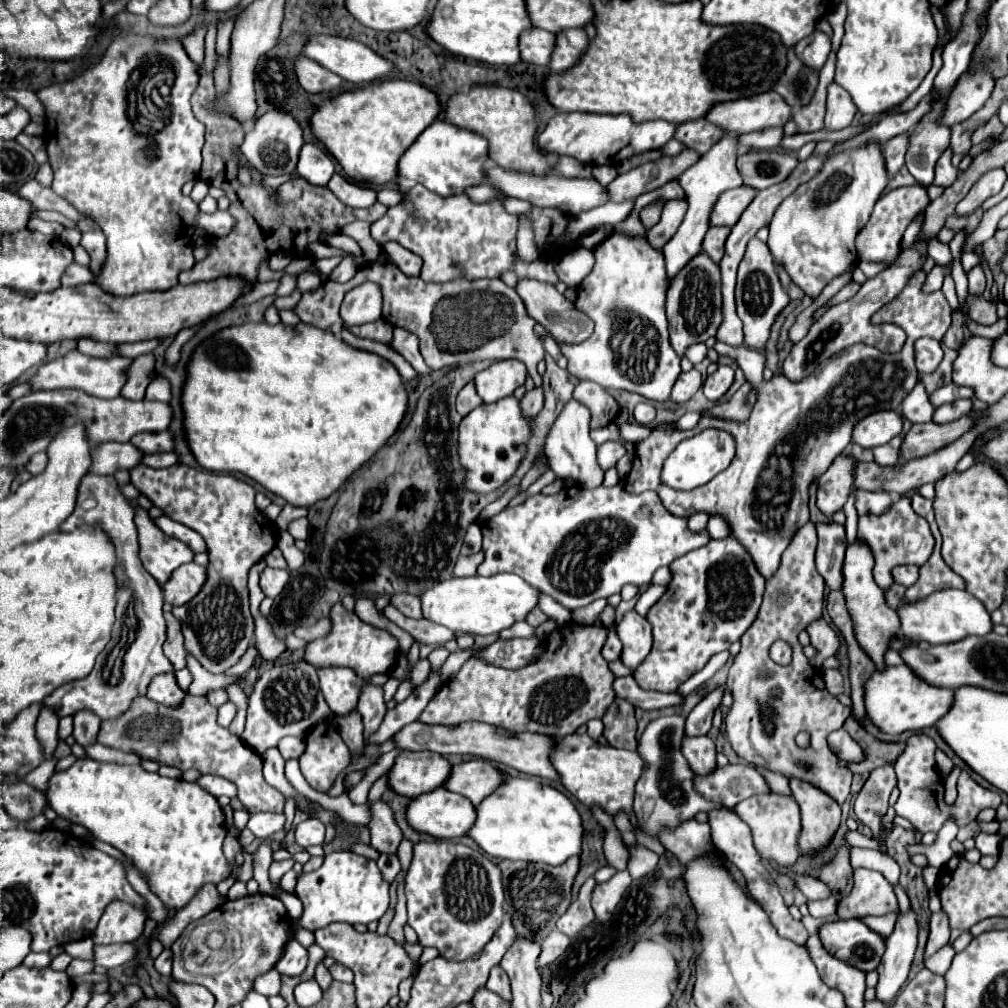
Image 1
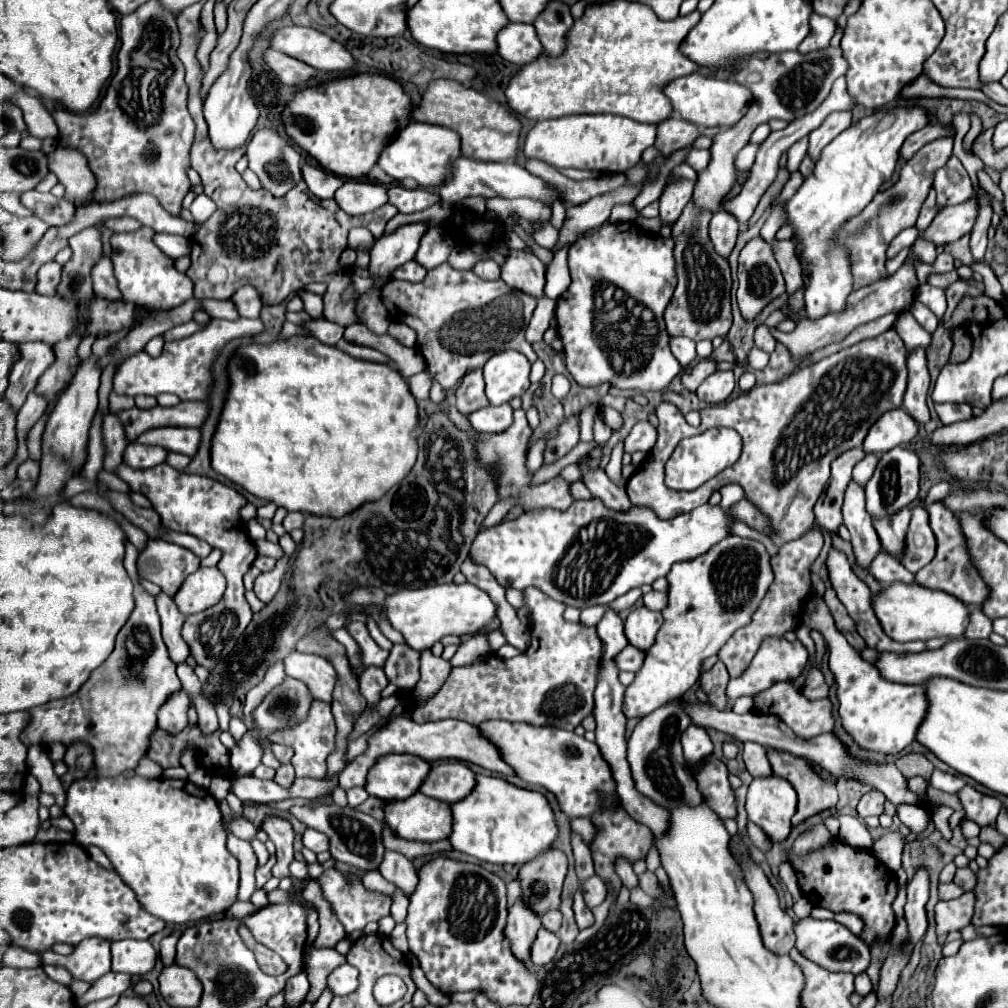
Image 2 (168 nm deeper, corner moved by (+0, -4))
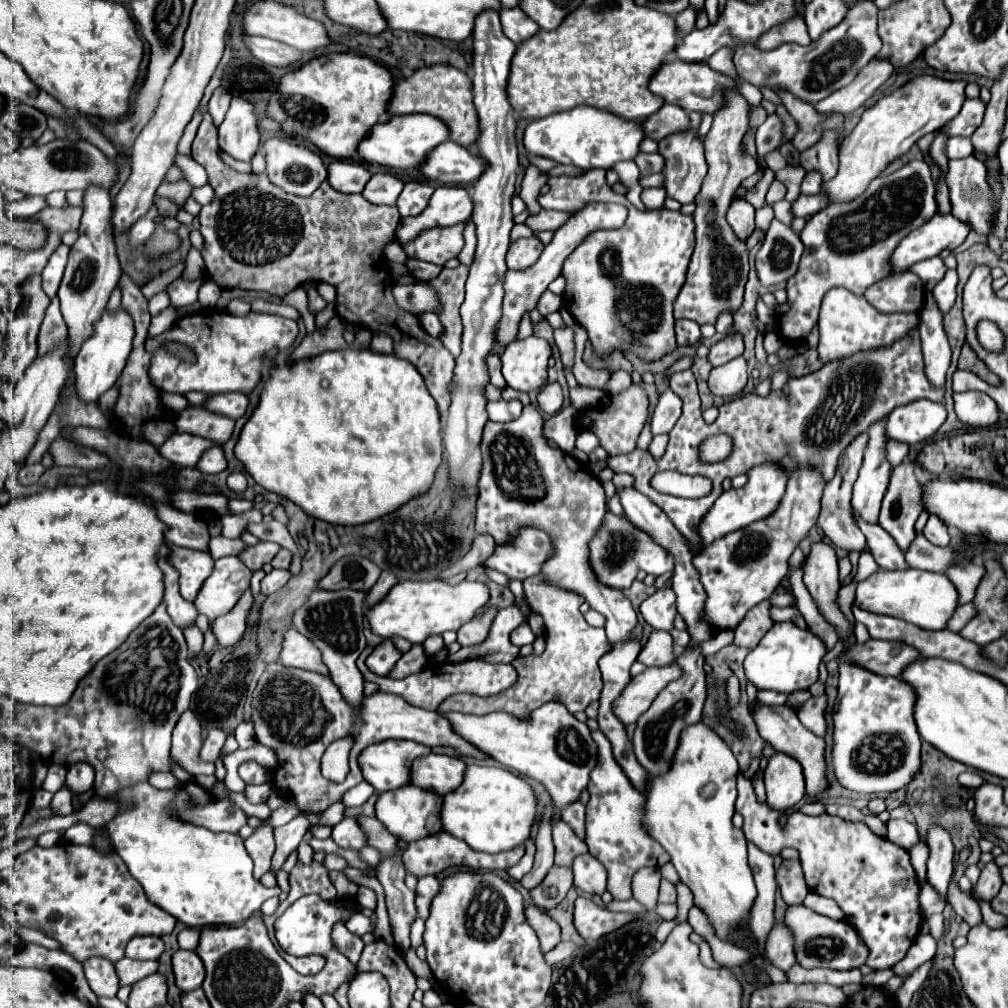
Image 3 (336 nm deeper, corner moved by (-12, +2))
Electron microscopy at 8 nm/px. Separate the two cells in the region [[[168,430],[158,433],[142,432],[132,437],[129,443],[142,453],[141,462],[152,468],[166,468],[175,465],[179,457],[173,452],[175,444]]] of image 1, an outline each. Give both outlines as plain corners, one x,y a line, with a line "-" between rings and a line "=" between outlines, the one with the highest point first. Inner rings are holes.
168,430
158,433
142,432
132,437
129,443
137,447
143,454
164,453
173,451
175,444
=
164,452
154,454
143,454
141,462
143,465
148,465
152,468
166,468
175,465
178,462
179,457
176,452

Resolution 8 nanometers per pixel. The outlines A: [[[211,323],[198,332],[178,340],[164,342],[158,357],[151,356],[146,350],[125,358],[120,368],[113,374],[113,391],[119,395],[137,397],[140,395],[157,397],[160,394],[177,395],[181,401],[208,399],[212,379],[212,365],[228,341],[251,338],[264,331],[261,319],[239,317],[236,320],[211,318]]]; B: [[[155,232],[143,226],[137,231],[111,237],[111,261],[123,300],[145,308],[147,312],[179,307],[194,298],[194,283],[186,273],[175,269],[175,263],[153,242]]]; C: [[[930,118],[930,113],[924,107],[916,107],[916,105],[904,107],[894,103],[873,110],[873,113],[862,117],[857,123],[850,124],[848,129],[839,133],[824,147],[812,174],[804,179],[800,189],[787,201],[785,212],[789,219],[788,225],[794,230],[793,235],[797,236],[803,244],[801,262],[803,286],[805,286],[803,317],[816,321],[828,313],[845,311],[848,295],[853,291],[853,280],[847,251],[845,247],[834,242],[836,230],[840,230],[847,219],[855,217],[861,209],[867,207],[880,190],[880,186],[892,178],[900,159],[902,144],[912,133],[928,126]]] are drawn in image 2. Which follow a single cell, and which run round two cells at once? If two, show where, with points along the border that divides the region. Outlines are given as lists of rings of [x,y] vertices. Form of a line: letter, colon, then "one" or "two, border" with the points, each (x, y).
A: one
B: one
C: one

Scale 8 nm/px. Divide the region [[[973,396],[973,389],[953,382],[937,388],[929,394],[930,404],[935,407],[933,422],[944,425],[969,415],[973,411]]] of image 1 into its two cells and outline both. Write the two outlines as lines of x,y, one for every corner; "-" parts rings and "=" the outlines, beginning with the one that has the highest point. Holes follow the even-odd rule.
950,382
937,388
932,394
929,394
929,401
935,408
952,403
958,399
971,399
974,396
974,390
970,387
964,387
=
958,399
937,407
933,413
933,422
944,425
957,421
973,411
972,403
971,399

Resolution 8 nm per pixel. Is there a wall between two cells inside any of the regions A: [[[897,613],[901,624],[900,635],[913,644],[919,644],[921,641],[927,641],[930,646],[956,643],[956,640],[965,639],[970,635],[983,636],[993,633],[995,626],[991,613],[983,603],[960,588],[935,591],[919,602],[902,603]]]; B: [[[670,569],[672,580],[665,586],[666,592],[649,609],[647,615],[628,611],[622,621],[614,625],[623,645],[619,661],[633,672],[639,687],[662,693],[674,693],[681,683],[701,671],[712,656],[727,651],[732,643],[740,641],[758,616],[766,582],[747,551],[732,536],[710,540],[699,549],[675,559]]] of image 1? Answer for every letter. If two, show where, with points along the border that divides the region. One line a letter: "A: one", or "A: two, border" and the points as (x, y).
A: one
B: two, border (646, 616), (645, 619), (651, 628), (652, 646), (633, 672)

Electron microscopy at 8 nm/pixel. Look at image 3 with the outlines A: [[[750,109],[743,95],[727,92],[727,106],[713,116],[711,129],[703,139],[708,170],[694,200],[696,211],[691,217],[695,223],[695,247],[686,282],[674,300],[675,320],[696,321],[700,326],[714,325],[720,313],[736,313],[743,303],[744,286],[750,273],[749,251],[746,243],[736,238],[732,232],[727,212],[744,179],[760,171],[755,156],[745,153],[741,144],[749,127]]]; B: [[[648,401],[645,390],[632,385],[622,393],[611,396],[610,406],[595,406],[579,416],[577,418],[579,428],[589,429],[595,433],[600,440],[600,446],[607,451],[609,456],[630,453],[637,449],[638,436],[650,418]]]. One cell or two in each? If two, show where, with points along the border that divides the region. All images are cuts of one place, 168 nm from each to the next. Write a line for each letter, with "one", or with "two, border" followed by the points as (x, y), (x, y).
A: one
B: one

